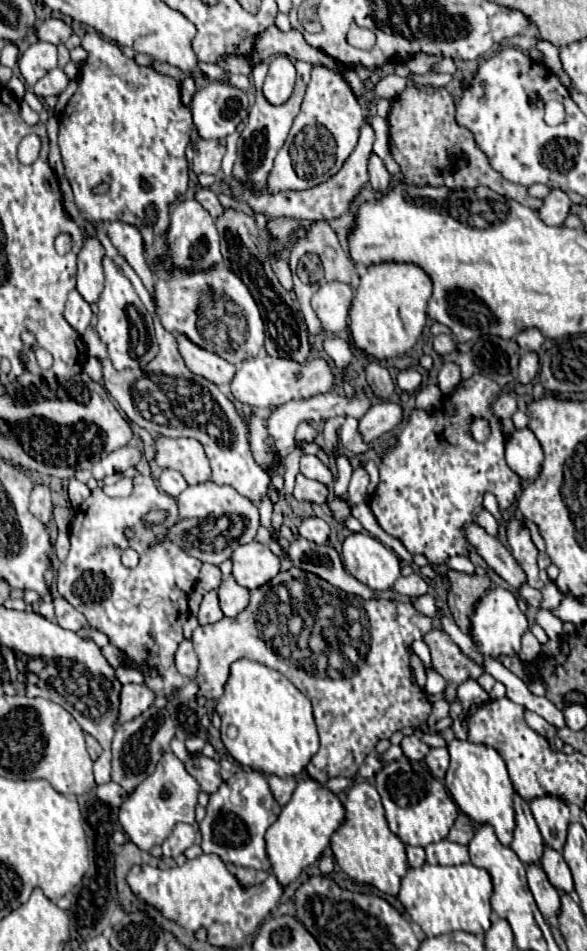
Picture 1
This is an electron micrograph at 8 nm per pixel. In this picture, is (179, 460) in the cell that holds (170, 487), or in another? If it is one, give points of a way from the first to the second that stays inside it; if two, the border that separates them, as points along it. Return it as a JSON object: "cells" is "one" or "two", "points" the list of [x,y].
{"cells":"two","points":[[161,470],[172,469],[175,471],[179,471],[179,473],[183,475],[183,477],[187,480],[188,485]]}

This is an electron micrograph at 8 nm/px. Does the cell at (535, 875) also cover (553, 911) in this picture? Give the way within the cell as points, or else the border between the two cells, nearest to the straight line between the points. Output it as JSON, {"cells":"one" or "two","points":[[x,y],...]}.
{"cells":"one","points":[[533,886]]}

